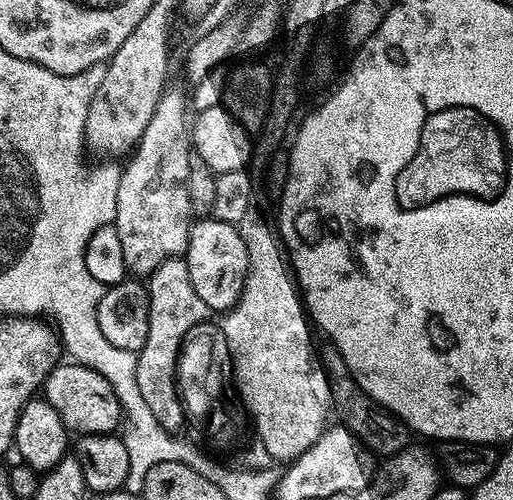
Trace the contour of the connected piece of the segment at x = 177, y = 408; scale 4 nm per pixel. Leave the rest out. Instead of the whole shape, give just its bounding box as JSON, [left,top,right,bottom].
[137,257,211,431]

